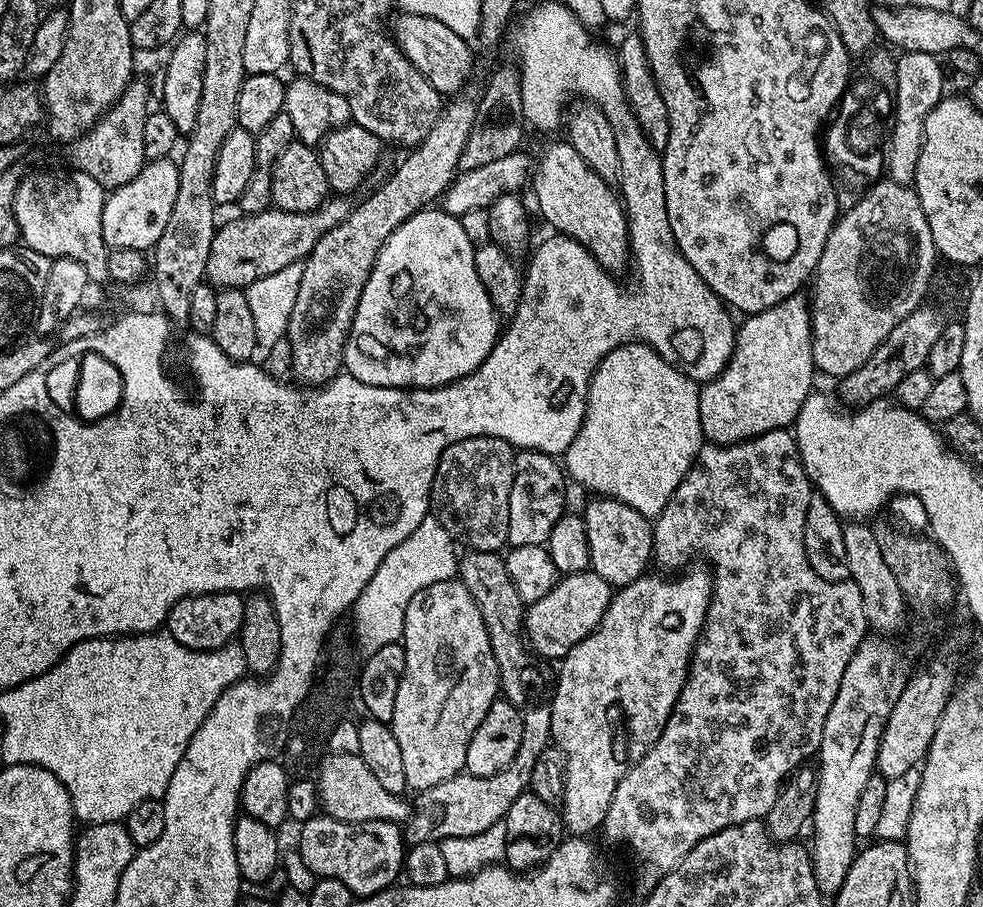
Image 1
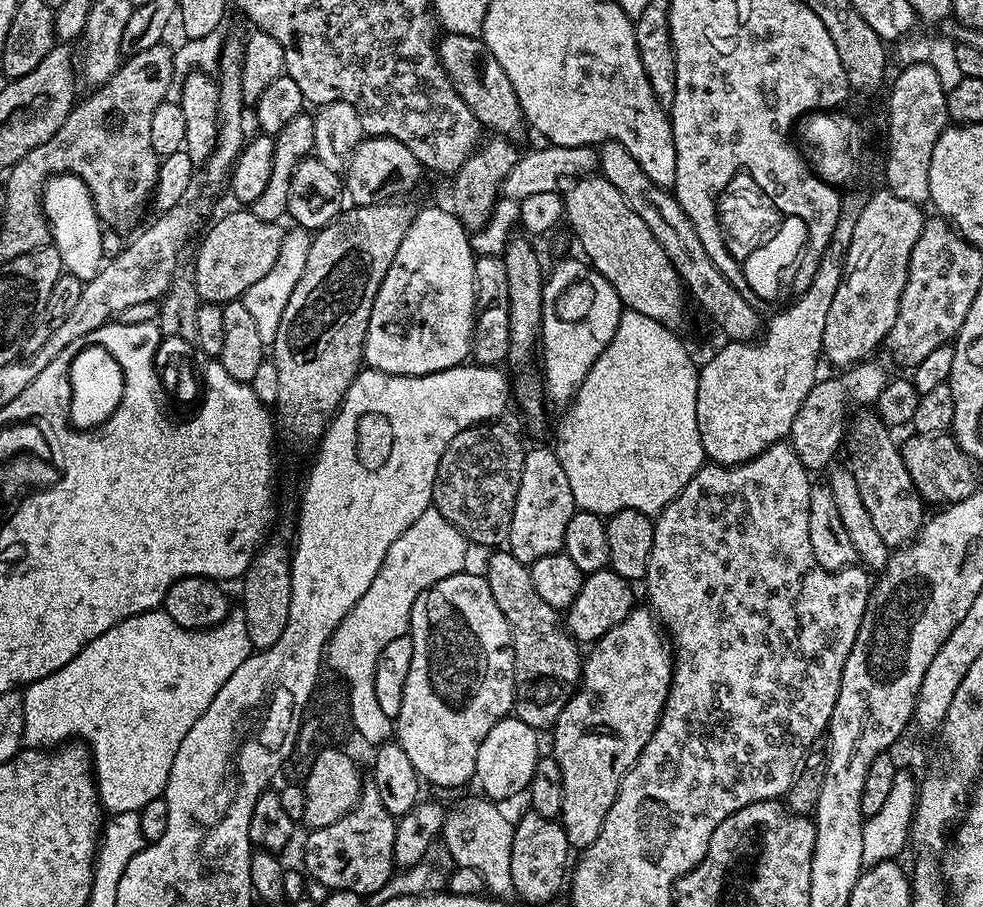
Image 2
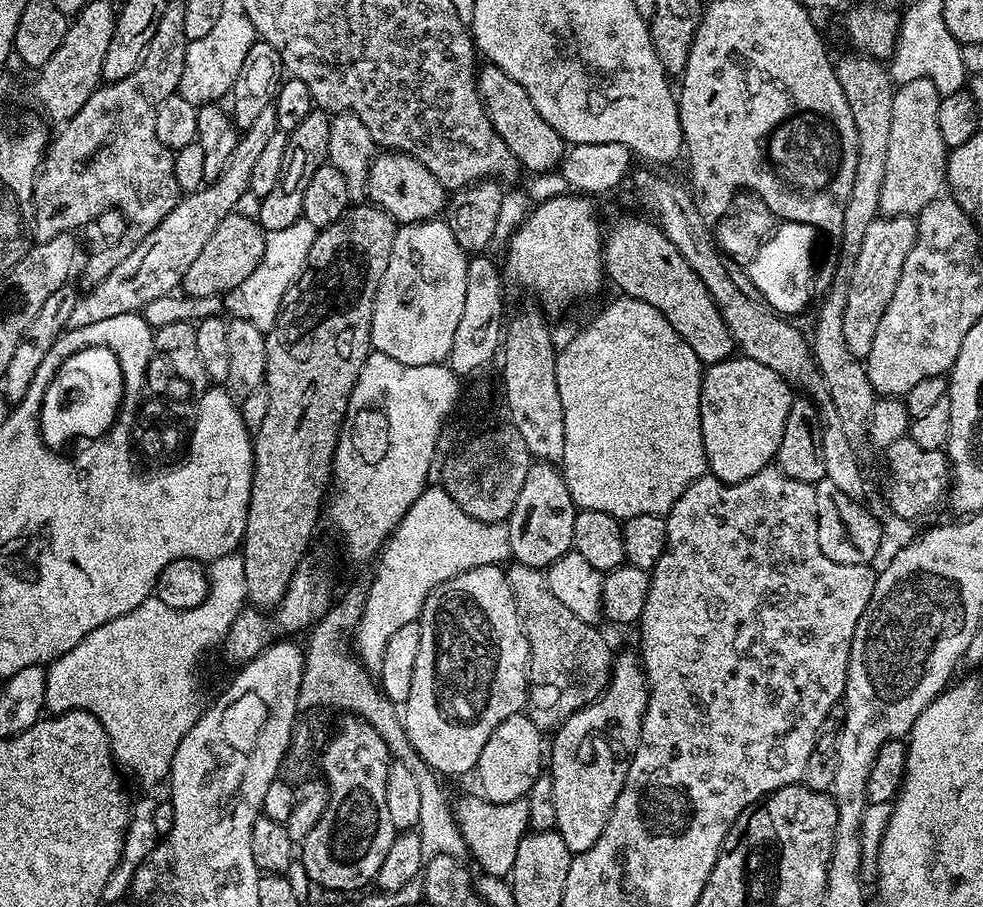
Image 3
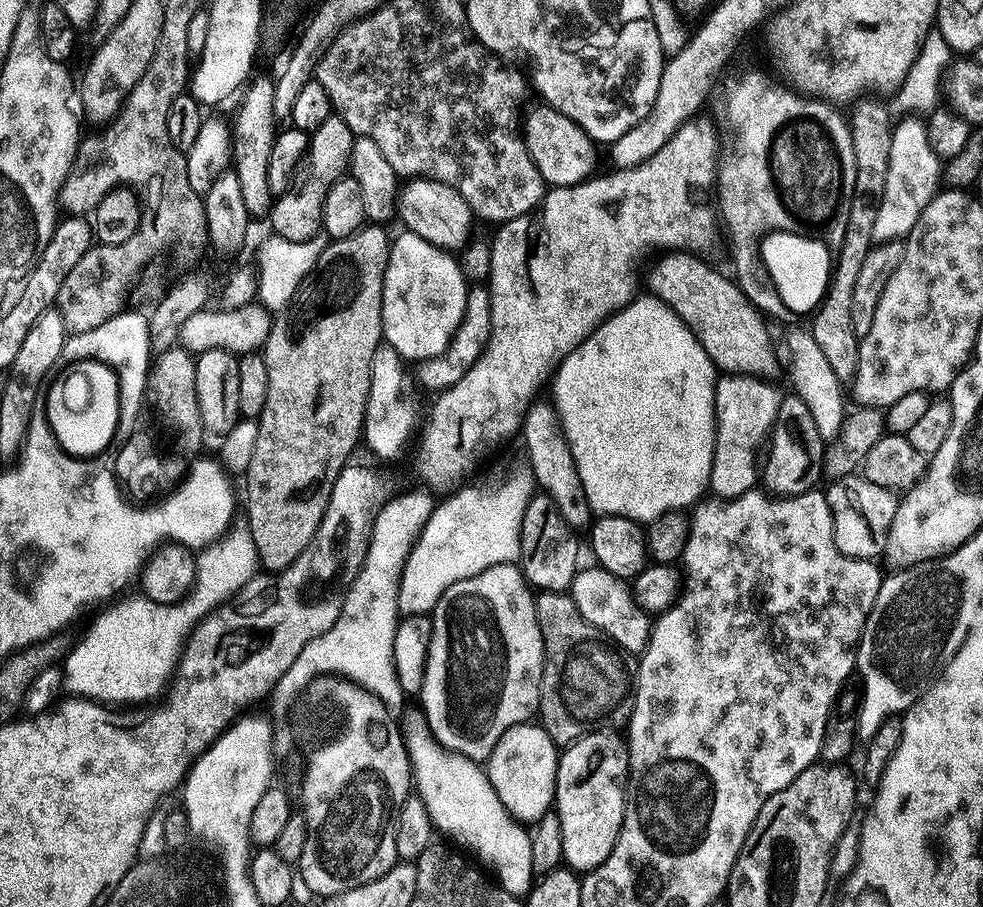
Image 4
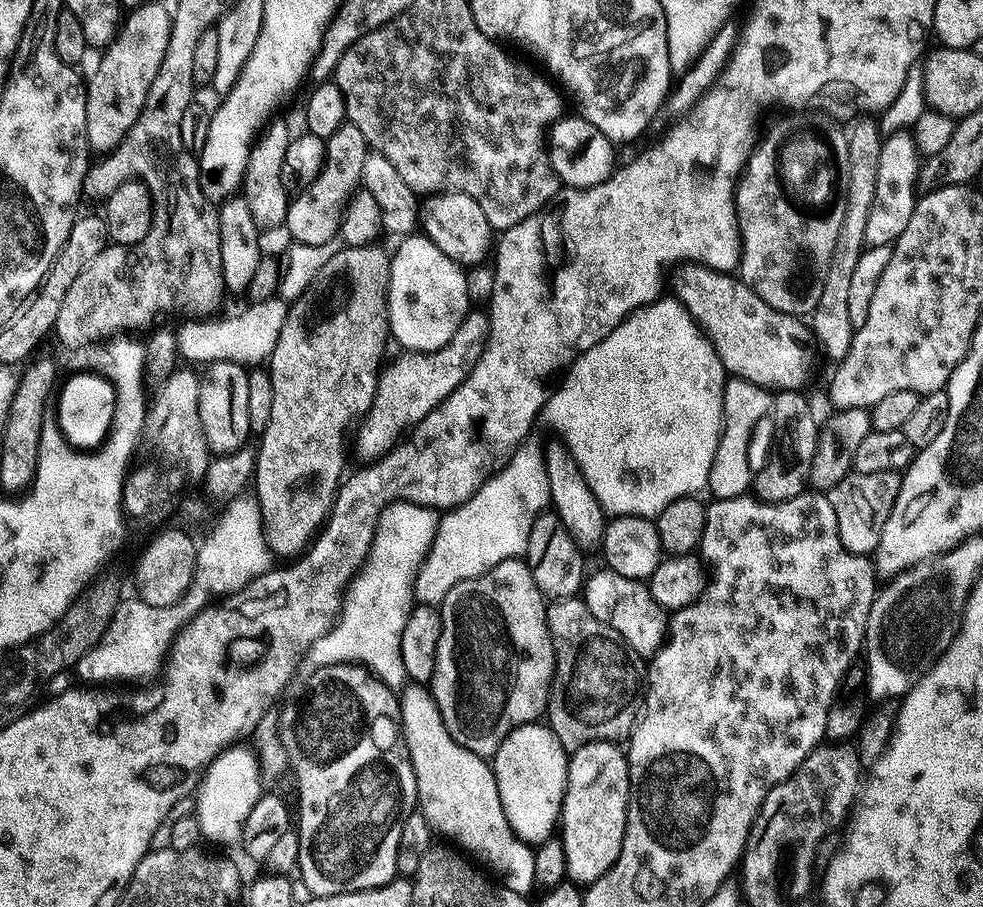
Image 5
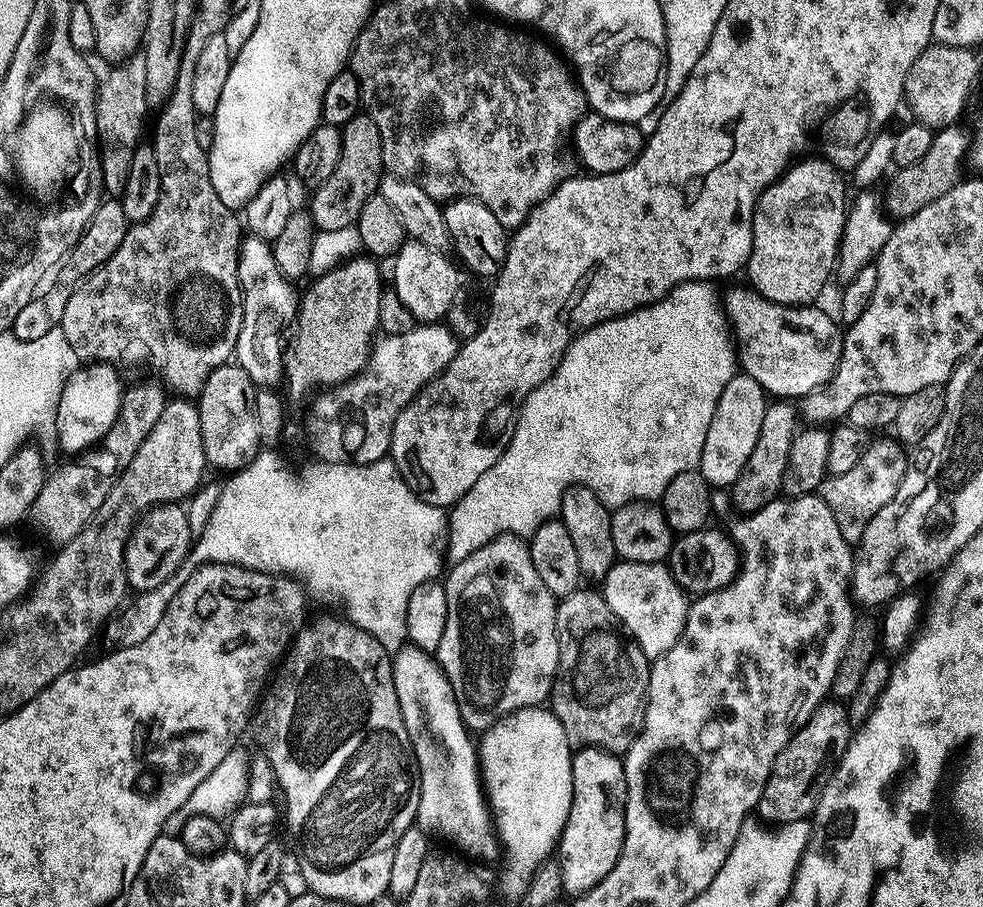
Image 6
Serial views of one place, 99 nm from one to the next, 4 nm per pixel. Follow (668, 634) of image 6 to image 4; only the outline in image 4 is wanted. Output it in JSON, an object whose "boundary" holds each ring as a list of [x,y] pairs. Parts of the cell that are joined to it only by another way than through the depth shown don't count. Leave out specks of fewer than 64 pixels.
{"boundary":[[[599,566],[591,567],[581,567],[572,579],[570,595],[574,606],[578,606],[582,618],[586,618],[586,622],[590,622],[590,626],[606,633],[608,639],[617,648],[628,654],[643,652],[650,631],[649,613],[638,607],[631,589],[621,577],[610,574]]]}

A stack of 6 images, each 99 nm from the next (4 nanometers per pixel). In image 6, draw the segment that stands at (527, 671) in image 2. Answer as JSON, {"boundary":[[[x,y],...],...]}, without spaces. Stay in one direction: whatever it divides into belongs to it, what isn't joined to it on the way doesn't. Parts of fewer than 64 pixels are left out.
{"boundary":[[[584,591],[571,592],[556,606],[560,665],[552,684],[550,711],[562,722],[569,744],[624,754],[644,727],[650,661],[635,638],[624,631],[603,595]]]}

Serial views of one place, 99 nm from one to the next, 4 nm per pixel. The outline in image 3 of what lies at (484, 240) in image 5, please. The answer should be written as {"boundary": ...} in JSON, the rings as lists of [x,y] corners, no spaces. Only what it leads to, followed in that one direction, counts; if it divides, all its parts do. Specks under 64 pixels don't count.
{"boundary":[[[393,151],[377,155],[373,159],[366,185],[367,192],[372,198],[371,203],[387,212],[397,225],[420,224],[423,220],[437,219],[444,208],[446,196],[446,190],[438,182],[438,178],[434,178],[434,174],[430,174],[430,170],[422,166],[422,162],[418,162],[413,156],[407,156],[405,152]]]}

